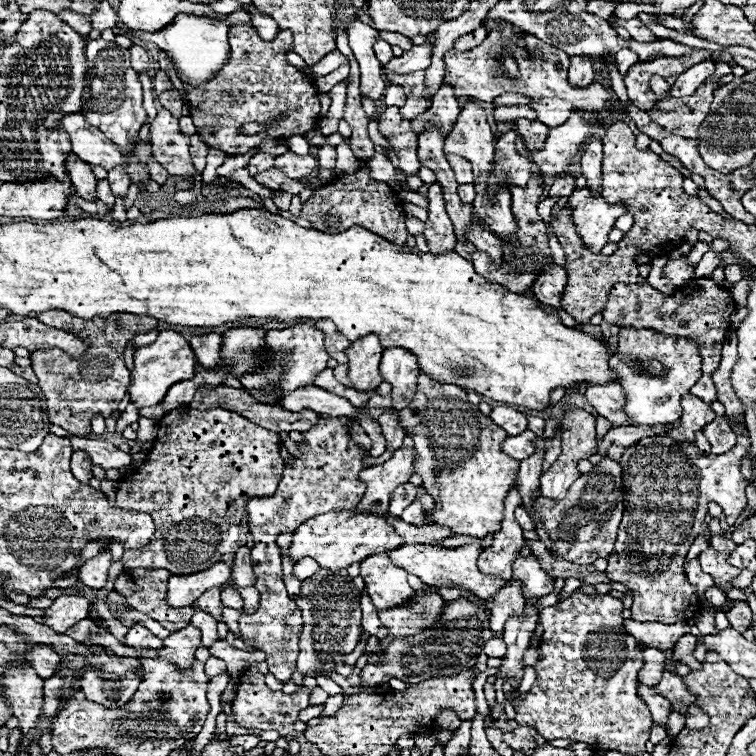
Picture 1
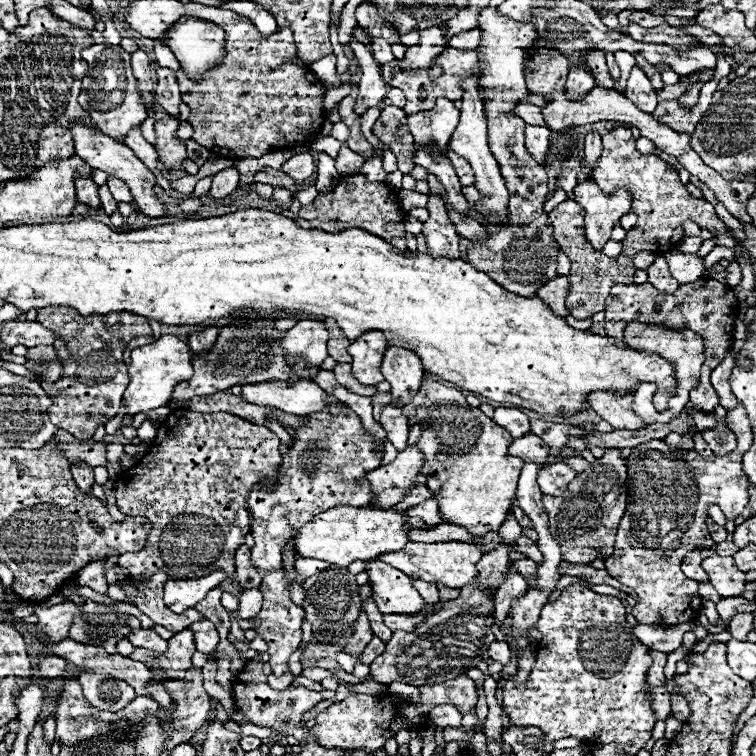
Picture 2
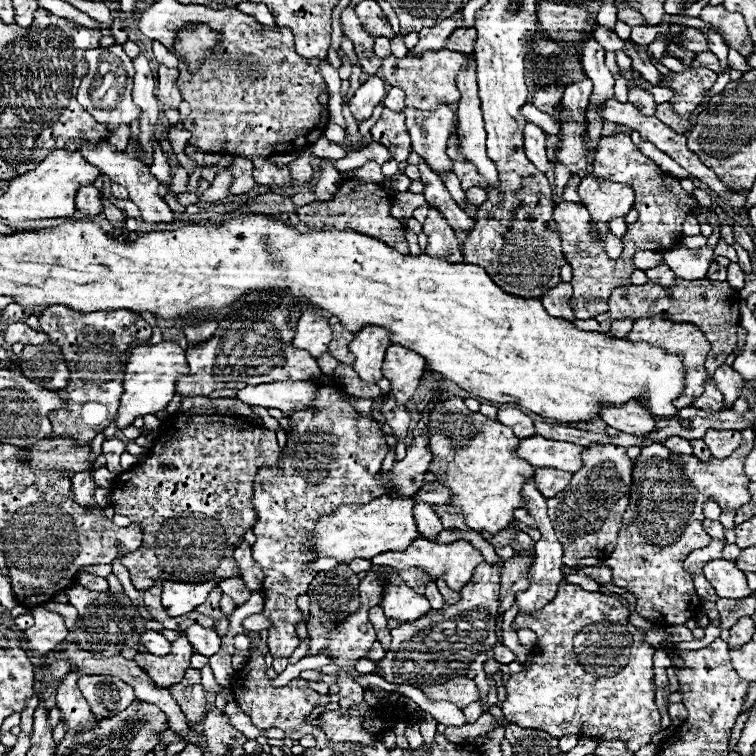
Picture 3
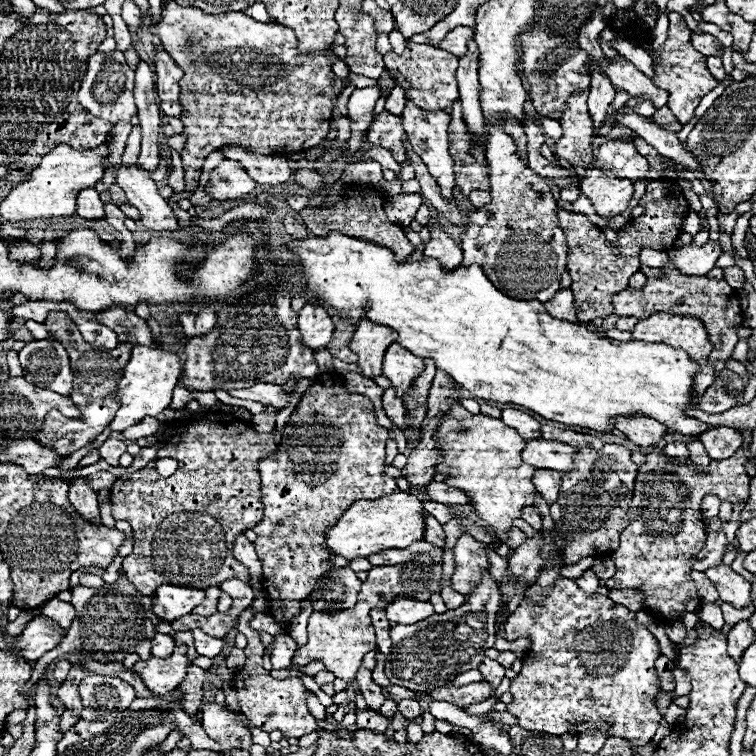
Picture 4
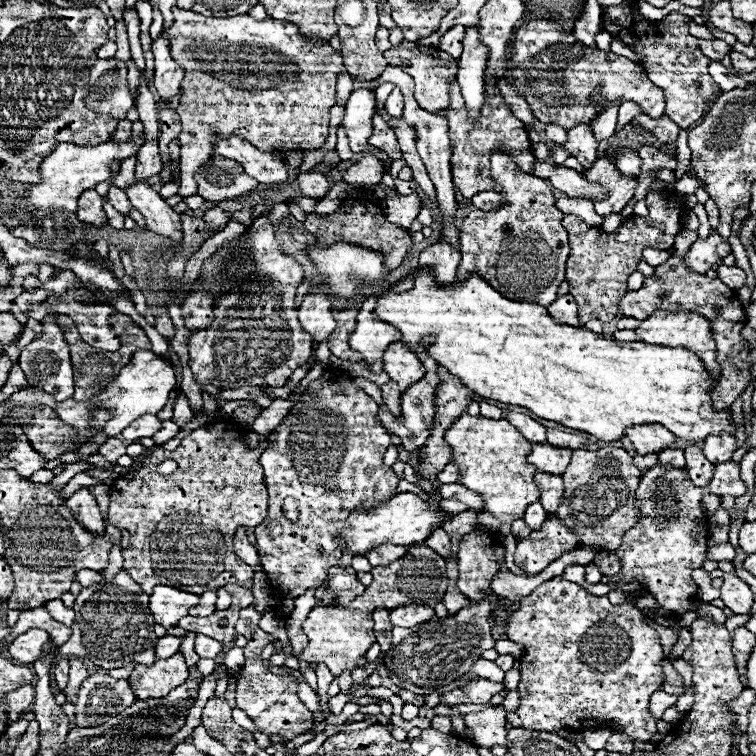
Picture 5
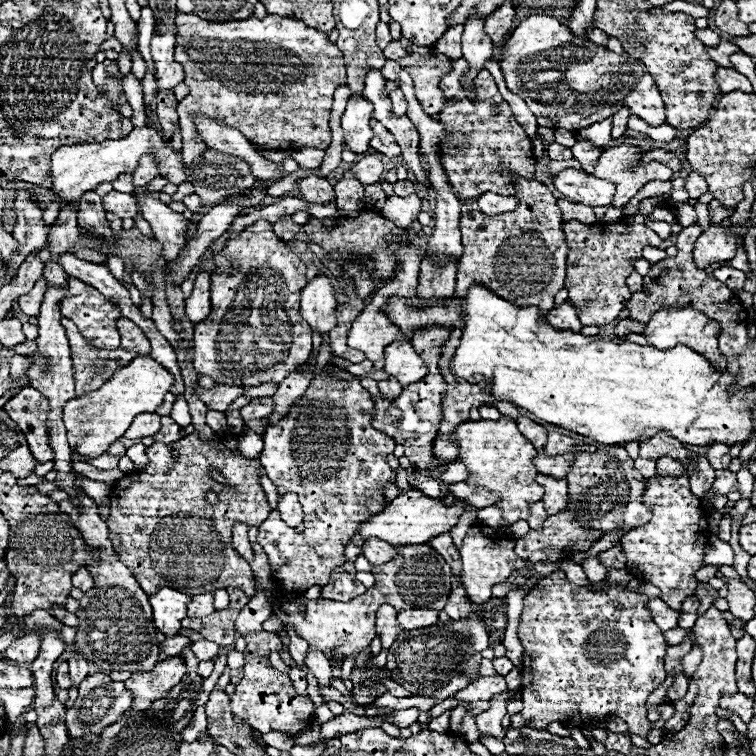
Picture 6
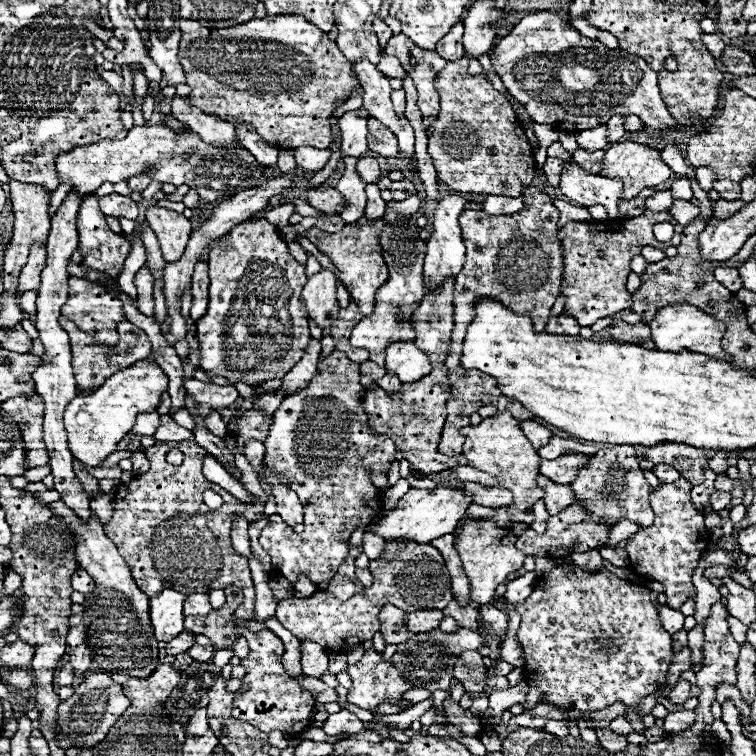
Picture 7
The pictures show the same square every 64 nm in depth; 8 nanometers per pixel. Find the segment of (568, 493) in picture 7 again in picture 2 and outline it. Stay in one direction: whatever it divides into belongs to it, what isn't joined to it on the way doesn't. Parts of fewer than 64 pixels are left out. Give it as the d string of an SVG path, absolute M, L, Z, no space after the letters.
M560 460L538 472L538 486L544 494L562 496L574 478L576 478L576 472L572 472L570 464L566 460Z

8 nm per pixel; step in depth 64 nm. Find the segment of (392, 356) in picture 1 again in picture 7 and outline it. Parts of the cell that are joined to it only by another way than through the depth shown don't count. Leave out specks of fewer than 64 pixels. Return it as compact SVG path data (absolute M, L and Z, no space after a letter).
M394 342L386 348L386 370L394 372L402 382L416 382L428 376L430 362L414 342Z

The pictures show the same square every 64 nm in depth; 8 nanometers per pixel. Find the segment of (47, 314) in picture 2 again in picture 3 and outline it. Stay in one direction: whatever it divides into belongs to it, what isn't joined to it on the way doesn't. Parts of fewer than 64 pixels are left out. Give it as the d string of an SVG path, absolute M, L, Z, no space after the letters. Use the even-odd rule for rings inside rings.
M56 306L56 308L46 308L40 314L40 326L42 330L50 336L50 340L54 344L60 346L64 358L68 360L68 370L70 370L70 380L66 384L64 390L58 390L60 400L64 400L64 408L52 410L48 412L48 418L54 426L54 436L70 436L76 440L76 444L88 444L98 432L102 432L118 414L118 406L120 406L120 396L124 392L124 370L126 370L126 358L124 352L126 348L136 340L136 338L150 338L152 328L144 322L144 318L140 314L134 312L92 312L88 316L68 308L68 306ZM86 328L98 328L98 330L108 330L110 332L110 342L106 344L92 344L86 340Z

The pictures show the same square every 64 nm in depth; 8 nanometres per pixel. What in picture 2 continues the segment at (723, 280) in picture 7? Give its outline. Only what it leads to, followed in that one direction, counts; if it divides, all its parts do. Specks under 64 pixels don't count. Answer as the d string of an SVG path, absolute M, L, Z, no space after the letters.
M730 262L730 266L726 268L726 284L734 288L736 284L740 284L740 280L742 280L740 264L738 264L738 262Z

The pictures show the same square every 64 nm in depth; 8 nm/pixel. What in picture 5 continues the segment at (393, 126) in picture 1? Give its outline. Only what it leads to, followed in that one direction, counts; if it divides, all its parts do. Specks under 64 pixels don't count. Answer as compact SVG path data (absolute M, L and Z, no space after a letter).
M378 114L372 118L372 124L374 124L374 130L372 130L372 136L368 138L368 144L384 150L390 158L400 160L402 152L398 148L398 140L396 140L394 128L382 116L378 116Z

